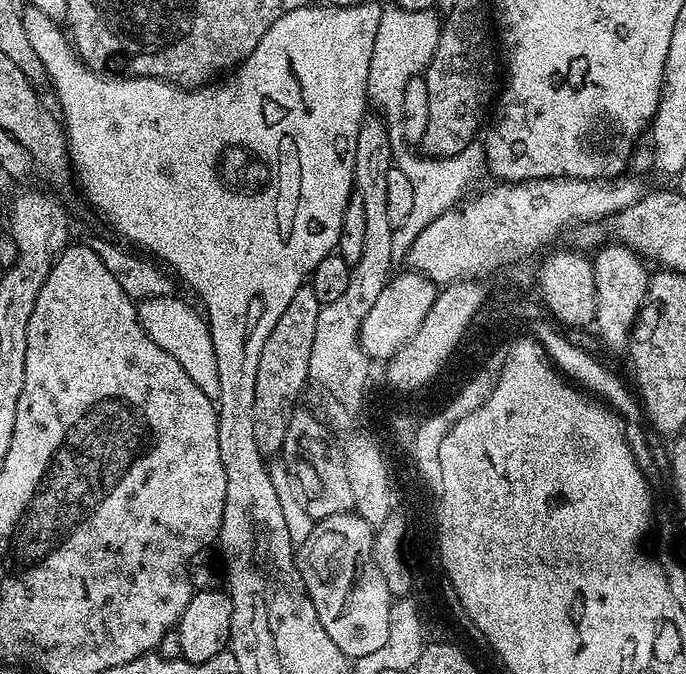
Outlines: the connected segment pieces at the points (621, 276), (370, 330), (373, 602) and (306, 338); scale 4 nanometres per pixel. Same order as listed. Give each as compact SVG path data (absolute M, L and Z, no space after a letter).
M619 242L613 245L613 248L601 247L592 260L596 287L594 329L596 328L597 338L610 351L623 353L632 338L632 326L636 323L636 316L644 304L644 295L648 293L650 272L649 269L643 268L645 265L636 253Z
M404 270L401 276L393 275L362 322L360 347L365 354L373 361L380 362L387 361L389 356L393 356L415 334L418 326L422 326L430 306L434 306L437 291L437 285L422 272Z
M355 511L334 514L325 520L315 521L310 536L294 552L296 569L300 572L310 602L314 602L314 610L318 614L318 622L322 622L322 630L330 634L334 646L338 646L338 650L342 650L342 654L349 658L373 655L382 650L389 637L390 608L394 597L386 586L386 578L382 578L376 565L372 533L372 525Z
M310 286L302 287L290 306L282 313L282 318L274 322L266 346L262 346L262 358L258 358L258 378L254 382L253 434L254 442L261 455L271 457L271 452L279 453L284 446L286 426L297 407L300 387L309 383L311 346L314 345L314 326L320 310L318 298Z

